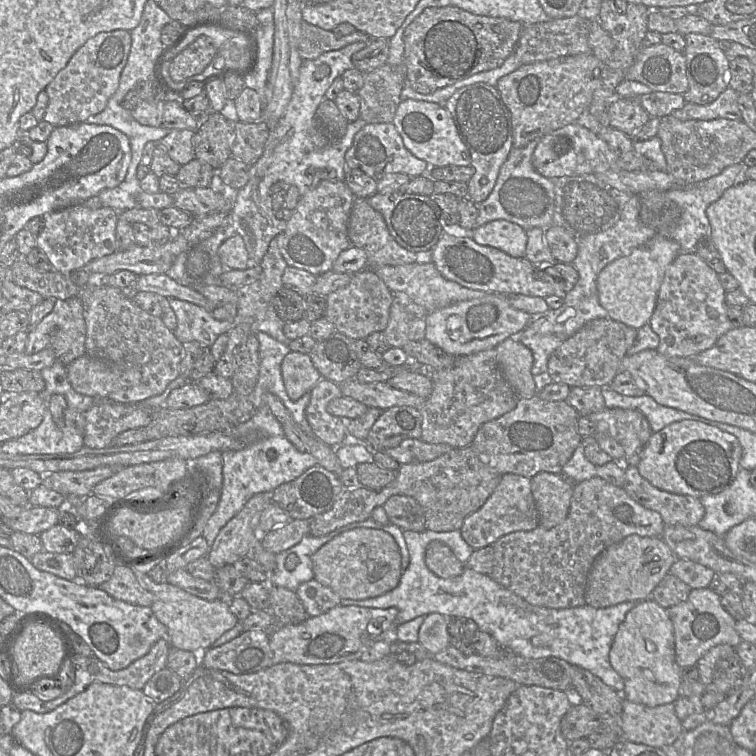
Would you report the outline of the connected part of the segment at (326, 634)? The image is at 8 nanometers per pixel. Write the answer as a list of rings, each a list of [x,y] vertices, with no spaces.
[[[337,605],[327,612],[308,617],[305,621],[276,627],[269,636],[273,663],[330,664],[360,659],[374,642],[392,635],[397,626],[398,609],[366,608],[356,605]]]

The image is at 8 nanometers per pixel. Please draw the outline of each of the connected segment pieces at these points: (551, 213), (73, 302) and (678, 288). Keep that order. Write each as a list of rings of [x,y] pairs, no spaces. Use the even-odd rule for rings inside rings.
[[[537,141],[530,142],[524,148],[512,148],[501,166],[491,194],[478,204],[478,217],[475,228],[495,220],[507,220],[525,231],[533,228],[546,229],[558,226],[569,229],[562,216],[562,189],[560,181],[540,175],[532,164],[532,157]]]
[[[78,298],[56,299],[52,311],[38,325],[28,328],[24,353],[31,355],[50,348],[56,360],[68,365],[76,358],[86,354],[86,324],[83,315],[83,305]]]
[[[696,252],[680,253],[665,271],[655,310],[648,323],[659,337],[656,350],[668,357],[693,358],[711,348],[722,335],[733,329],[727,316],[725,296],[718,274]]]

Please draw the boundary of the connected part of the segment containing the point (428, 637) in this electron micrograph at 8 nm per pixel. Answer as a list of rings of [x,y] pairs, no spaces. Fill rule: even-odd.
[[[440,613],[427,614],[419,628],[418,642],[433,654],[444,650],[450,645],[448,623],[448,616]]]

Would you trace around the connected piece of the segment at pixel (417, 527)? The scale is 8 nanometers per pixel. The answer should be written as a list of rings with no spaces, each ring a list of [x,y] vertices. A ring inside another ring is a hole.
[[[393,495],[383,507],[389,522],[402,530],[416,532],[426,530],[424,510],[414,498],[406,495]]]

